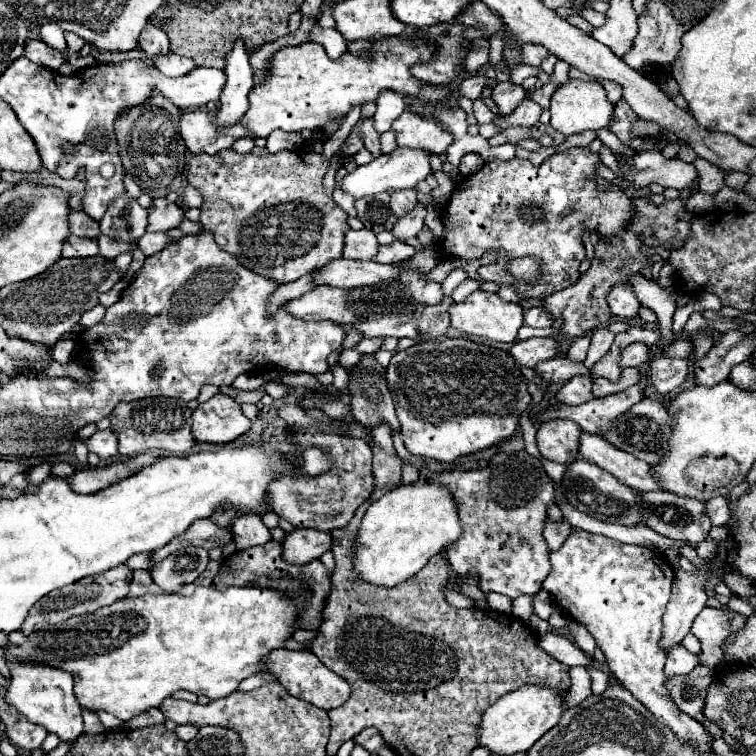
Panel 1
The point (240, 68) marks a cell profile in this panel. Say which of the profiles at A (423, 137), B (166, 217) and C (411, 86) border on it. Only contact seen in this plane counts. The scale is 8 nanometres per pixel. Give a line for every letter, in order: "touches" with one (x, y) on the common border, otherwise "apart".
A: apart
B: apart
C: touches (247, 106)

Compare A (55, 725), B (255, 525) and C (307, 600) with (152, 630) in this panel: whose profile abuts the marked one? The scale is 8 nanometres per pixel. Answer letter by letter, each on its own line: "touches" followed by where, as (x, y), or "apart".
A: touches (53, 667)
B: apart
C: touches (269, 587)

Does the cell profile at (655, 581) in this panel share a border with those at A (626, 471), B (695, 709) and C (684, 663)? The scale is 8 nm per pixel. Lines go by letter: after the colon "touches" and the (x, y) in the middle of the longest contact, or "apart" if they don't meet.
A: apart
B: touches (681, 708)
C: touches (664, 665)

